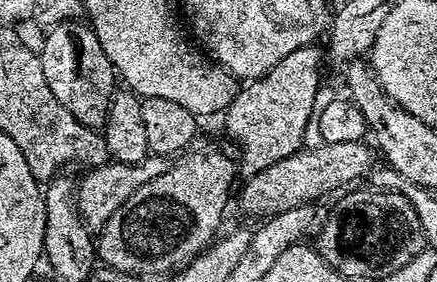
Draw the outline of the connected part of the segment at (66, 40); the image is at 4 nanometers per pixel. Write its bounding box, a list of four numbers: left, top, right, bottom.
[38,20,117,128]

